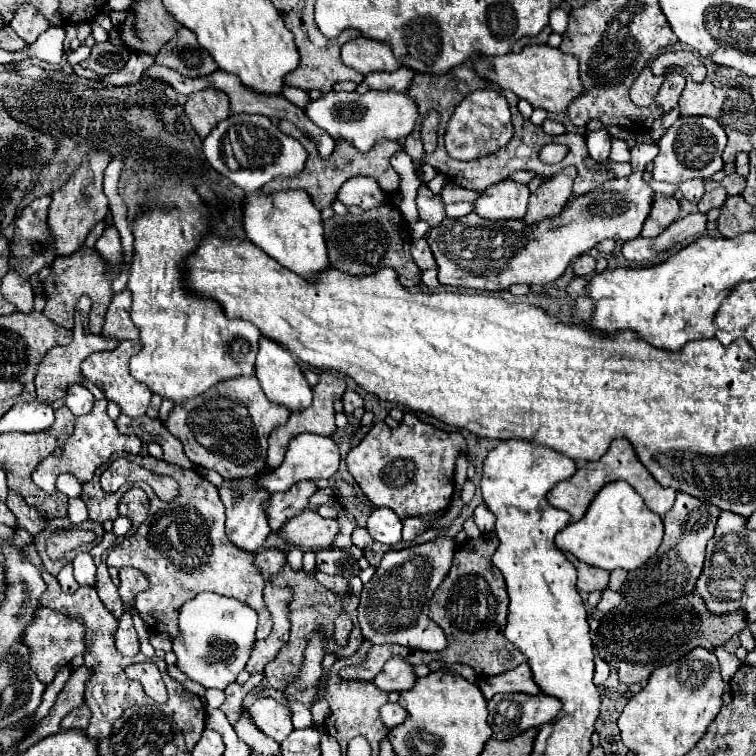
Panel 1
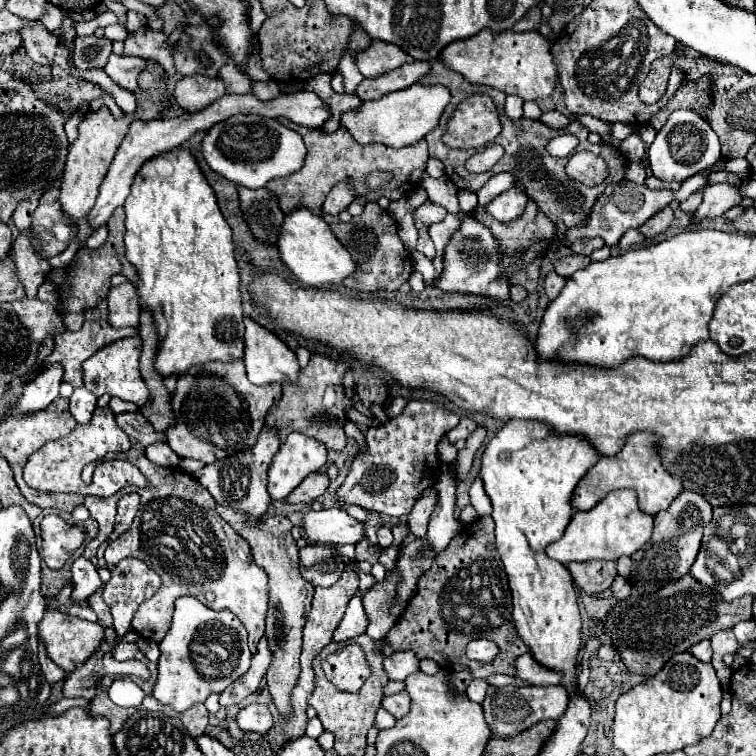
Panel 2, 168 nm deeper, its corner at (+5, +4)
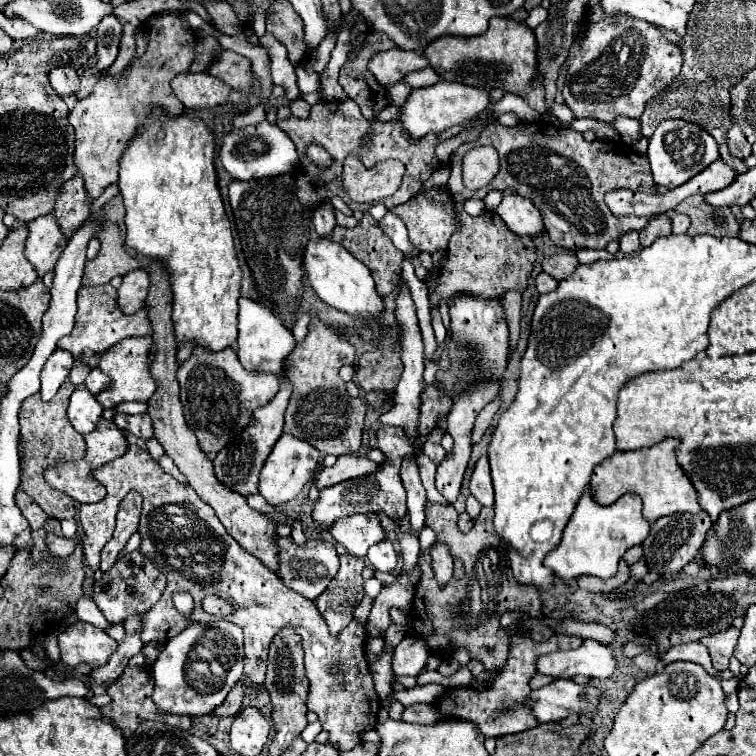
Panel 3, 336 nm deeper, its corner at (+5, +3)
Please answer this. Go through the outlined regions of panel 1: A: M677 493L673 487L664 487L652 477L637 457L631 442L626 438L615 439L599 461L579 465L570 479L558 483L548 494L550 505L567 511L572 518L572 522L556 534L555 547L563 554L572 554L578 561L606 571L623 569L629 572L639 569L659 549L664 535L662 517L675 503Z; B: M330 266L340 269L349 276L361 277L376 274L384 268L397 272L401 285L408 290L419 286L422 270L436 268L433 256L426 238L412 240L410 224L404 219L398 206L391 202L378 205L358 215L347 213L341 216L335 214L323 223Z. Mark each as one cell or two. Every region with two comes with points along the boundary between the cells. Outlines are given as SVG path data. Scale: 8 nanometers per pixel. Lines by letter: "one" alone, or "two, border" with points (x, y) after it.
A: two, border (661, 518), (624, 480), (616, 480), (609, 482), (592, 499), (584, 514), (572, 522)
B: two, border (413, 241), (410, 244), (409, 251), (414, 263), (421, 270)

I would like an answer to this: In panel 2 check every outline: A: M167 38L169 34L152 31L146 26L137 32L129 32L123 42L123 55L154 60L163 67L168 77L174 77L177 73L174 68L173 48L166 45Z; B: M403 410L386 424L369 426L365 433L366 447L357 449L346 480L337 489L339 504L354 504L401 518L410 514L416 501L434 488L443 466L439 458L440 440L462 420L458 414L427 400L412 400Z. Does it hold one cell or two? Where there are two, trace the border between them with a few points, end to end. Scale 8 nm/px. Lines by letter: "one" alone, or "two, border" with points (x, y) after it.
A: one
B: one

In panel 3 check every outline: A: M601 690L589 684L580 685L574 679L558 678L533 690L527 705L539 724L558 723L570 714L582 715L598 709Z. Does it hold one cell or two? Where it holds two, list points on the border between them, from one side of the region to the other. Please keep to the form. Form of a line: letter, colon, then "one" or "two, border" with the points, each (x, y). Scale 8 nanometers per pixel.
A: one

